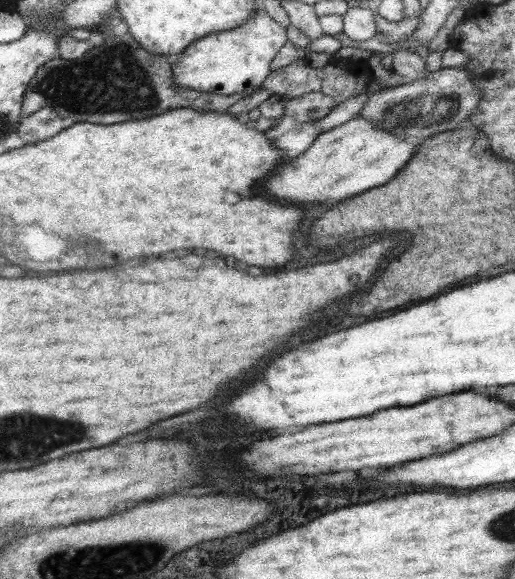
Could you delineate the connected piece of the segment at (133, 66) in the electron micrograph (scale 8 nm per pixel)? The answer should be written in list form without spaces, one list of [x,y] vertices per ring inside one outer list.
[[[128,33],[122,39],[108,36],[101,45],[93,46],[75,61],[64,61],[56,56],[47,66],[38,69],[26,93],[23,114],[30,116],[46,107],[63,118],[66,127],[80,122],[118,124],[158,116],[176,108],[222,113],[253,93],[222,96],[198,92],[175,85],[170,72],[169,57],[146,52]]]

